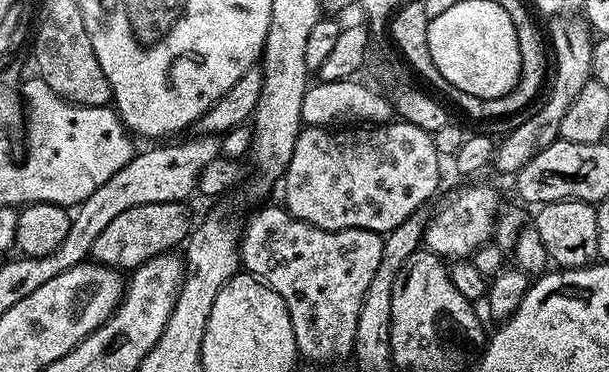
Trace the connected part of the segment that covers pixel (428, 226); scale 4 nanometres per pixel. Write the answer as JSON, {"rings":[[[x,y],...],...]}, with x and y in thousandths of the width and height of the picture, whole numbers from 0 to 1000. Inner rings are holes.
{"rings":[[[782,495],[777,505],[762,505],[744,538],[736,538],[696,608],[695,664],[724,694],[768,694],[783,667],[803,653],[814,618],[814,573],[821,567],[824,540],[808,505],[793,505]]]}

